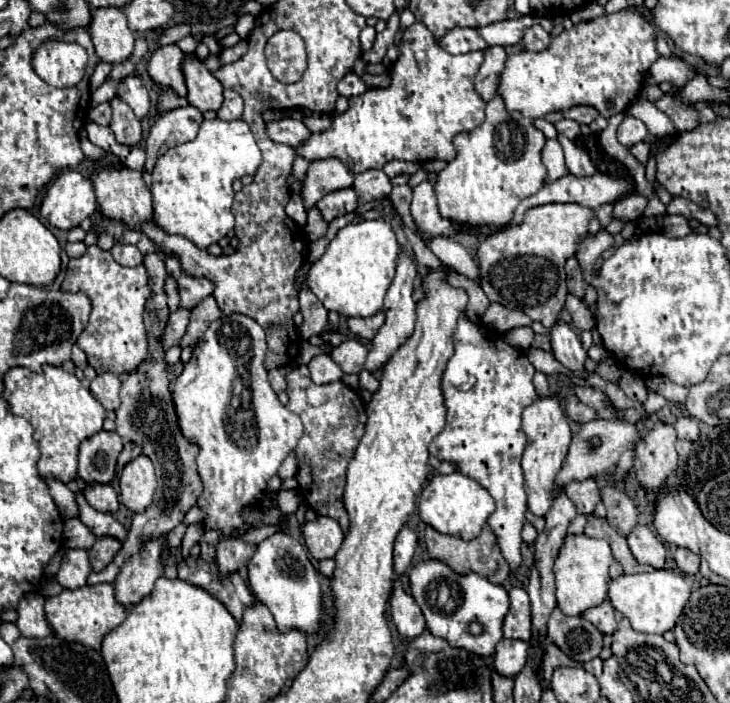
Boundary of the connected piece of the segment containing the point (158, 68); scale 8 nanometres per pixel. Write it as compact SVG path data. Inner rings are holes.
M165 45L155 49L149 61L149 75L161 87L171 87L175 93L185 97L185 75L183 75L185 53L177 45Z

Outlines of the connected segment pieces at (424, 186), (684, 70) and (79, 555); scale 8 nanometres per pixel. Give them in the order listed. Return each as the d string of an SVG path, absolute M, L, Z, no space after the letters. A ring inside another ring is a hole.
M429 181L419 183L413 189L413 201L411 201L411 217L417 225L417 231L423 235L425 241L431 241L435 237L451 237L455 233L469 233L469 235L491 235L501 227L493 225L481 225L471 227L465 223L451 221L443 217L437 209L437 197L433 193L433 185Z
M659 57L653 67L649 69L647 75L647 83L663 83L669 81L673 85L677 85L679 89L683 89L683 85L693 77L693 65L689 65L685 59L669 59L669 57Z
M69 549L55 579L63 589L77 589L87 583L87 575L91 573L87 551Z

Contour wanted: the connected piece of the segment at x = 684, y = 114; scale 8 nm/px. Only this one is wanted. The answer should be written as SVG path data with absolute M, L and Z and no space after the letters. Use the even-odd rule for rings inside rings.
M671 93L663 95L661 99L657 99L657 101L655 101L655 107L657 107L659 111L663 111L665 115L671 117L671 121L673 121L675 127L677 127L677 131L695 129L695 125L699 123L699 121L697 121L697 111L691 109L691 107L687 107L687 105L681 103L681 101L677 101Z

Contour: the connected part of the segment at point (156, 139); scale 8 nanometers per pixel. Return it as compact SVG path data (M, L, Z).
M191 105L163 113L151 127L151 133L145 141L147 161L143 171L153 171L157 157L161 157L171 145L193 141L201 123L203 123L203 113Z

